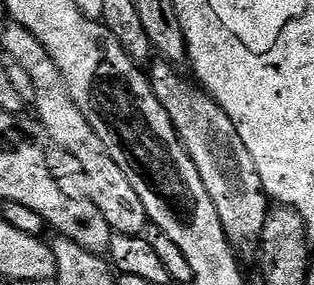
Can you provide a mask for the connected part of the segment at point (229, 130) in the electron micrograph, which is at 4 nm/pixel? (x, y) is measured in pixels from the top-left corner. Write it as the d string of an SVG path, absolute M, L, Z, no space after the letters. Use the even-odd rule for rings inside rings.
M168 62L155 64L147 72L149 84L155 90L155 98L163 102L163 110L167 110L191 162L195 162L195 170L199 170L199 178L203 178L211 202L215 202L219 222L223 222L229 243L237 250L248 244L256 245L263 234L263 222L267 222L271 201L265 195L251 154L247 154L247 146L243 146L243 138L239 138L237 124L231 122L212 96L188 75L180 76L177 73L180 71Z

